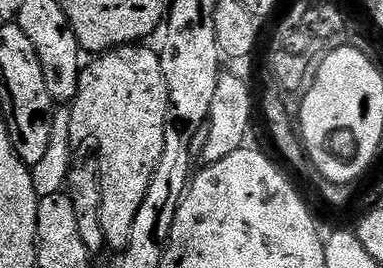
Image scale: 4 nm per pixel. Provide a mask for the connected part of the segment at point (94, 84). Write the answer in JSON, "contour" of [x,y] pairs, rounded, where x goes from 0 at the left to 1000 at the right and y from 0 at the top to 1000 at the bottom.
{"contour":[[[376,164],[313,168],[305,183],[285,183],[277,198],[245,209],[243,228],[219,246],[206,295],[201,347],[185,381],[185,451],[222,496],[243,507],[253,537],[248,582],[264,638],[264,858],[274,881],[274,910],[290,933],[321,937],[337,918],[342,832],[352,832],[352,802],[384,728],[384,698],[394,683],[394,653],[405,653],[405,623],[415,608],[415,578],[426,578],[426,489],[441,440],[441,328],[426,295],[426,250],[407,179],[376,183]]]}

